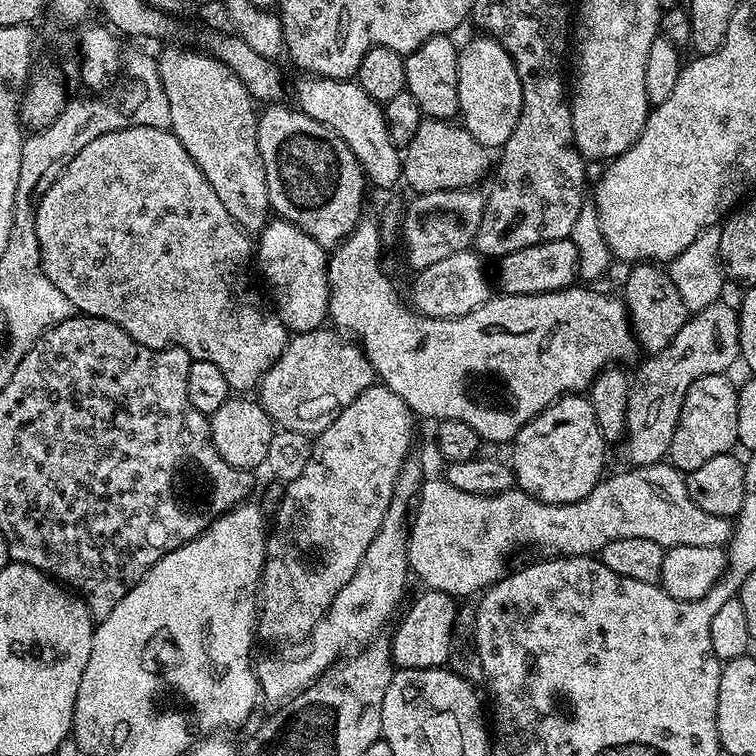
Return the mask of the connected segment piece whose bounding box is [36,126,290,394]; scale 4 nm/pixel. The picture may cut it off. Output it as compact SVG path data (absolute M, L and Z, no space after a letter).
M130 126L128 129L103 134L100 138L95 138L94 142L82 146L82 150L74 154L66 170L58 174L58 178L42 194L42 198L36 204L36 241L40 247L40 265L46 278L50 278L50 282L54 282L54 286L58 286L58 290L62 290L66 298L70 298L72 307L77 313L106 318L114 322L122 330L126 330L130 338L142 342L142 346L151 348L175 346L184 348L191 354L193 360L214 362L214 366L222 370L222 375L226 377L229 389L233 393L251 393L248 391L251 388L253 391L259 385L260 379L267 374L270 366L274 366L274 362L278 362L282 350L288 345L290 332L280 321L276 312L268 304L268 308L264 305L259 290L252 285L252 276L248 273L248 259L250 261L253 259L254 244L249 233L245 232L239 224L235 224L230 214L226 214L226 206L222 206L218 194L214 194L214 186L206 182L194 158L186 154L186 146L182 146L182 142L178 142L176 135L169 129Z

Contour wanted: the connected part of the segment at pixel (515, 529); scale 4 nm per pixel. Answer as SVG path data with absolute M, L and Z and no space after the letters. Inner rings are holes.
M668 462L641 464L627 470L629 472L601 479L594 490L586 494L586 498L569 504L543 504L541 500L535 500L515 486L497 496L479 496L458 490L458 486L454 486L446 478L425 479L416 493L414 511L408 526L408 566L411 575L415 579L417 576L424 583L425 589L445 592L453 598L475 597L505 575L504 563L507 562L508 555L519 548L537 548L540 554L555 558L598 554L618 538L650 538L650 542L658 542L666 550L674 546L724 548L727 545L732 537L733 521L727 516L706 514L706 510L702 510L702 506L698 506L694 498L690 498L685 473Z

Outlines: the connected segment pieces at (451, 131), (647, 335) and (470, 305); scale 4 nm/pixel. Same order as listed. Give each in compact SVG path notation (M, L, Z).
M425 118L410 138L407 148L402 152L402 180L409 184L413 193L437 192L438 190L454 190L455 188L470 188L479 185L484 171L488 168L489 149L483 148L479 142L465 130L463 123L452 120L430 120Z
M640 262L628 272L624 280L622 299L628 309L628 321L632 323L632 335L636 343L645 353L655 354L666 350L674 336L687 322L690 315L688 307L682 302L682 294L678 294L678 286L669 278L663 267L652 262Z
M475 250L450 254L450 258L442 258L442 262L434 262L434 266L426 266L415 273L416 281L412 284L412 300L410 304L421 316L429 316L435 320L453 320L462 314L470 314L470 310L478 310L494 295L494 284L488 281L488 272L484 269L485 257Z

